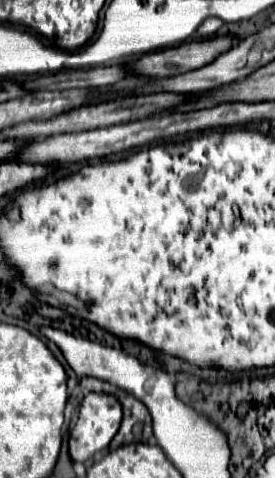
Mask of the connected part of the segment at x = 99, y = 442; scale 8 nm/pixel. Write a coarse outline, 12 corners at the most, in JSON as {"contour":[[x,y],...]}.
{"contour":[[87,394],[69,436],[73,462],[107,448],[121,424],[121,404]]}

